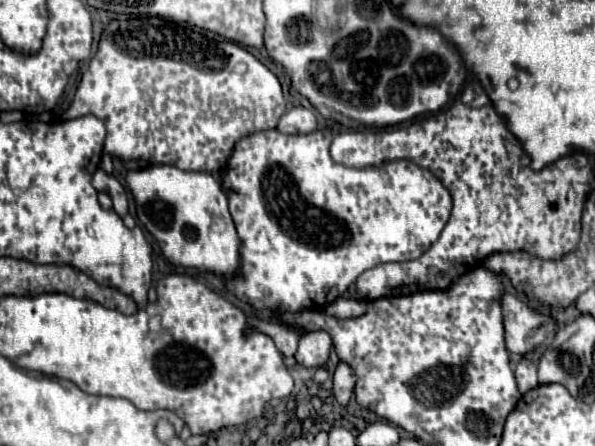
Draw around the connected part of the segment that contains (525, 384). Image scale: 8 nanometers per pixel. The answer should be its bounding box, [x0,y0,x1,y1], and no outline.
[515,358,539,394]

